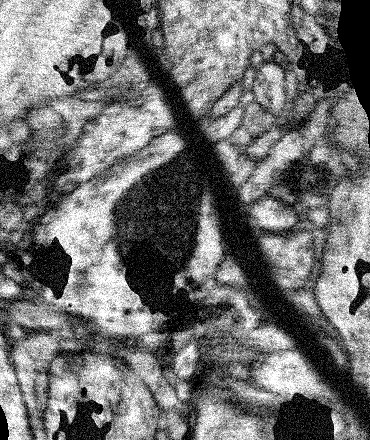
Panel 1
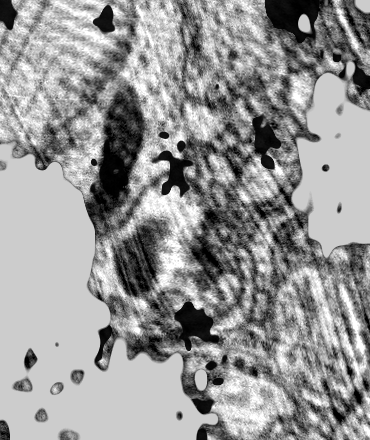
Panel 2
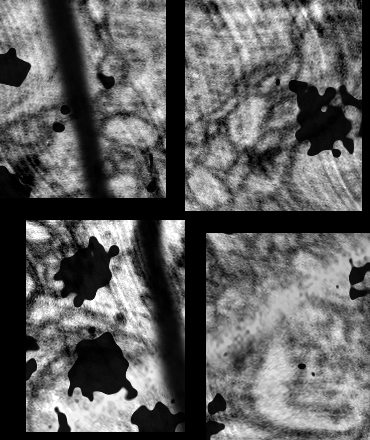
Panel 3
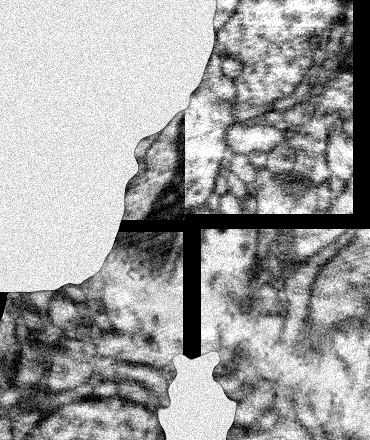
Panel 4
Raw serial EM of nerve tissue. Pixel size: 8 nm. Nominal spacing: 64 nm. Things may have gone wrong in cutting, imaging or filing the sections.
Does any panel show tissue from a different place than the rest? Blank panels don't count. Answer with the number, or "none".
none

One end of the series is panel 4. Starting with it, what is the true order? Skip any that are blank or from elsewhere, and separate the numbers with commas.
4, 2, 3, 1

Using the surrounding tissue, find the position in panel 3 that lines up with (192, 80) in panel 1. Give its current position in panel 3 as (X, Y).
(154, 87)

